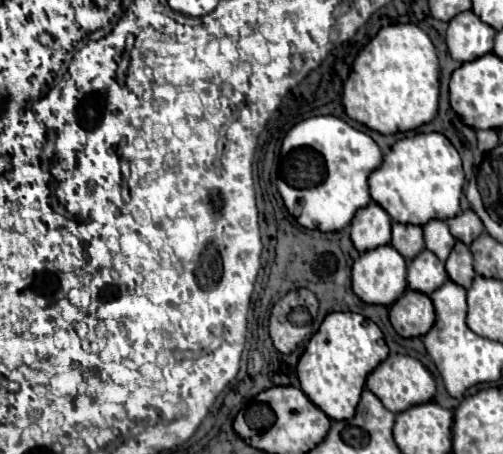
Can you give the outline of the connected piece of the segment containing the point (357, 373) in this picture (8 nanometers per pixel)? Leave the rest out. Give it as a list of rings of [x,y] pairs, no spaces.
[[[332,312],[310,338],[298,360],[296,374],[306,396],[332,420],[350,420],[356,412],[366,376],[388,356],[382,330],[362,314]]]

